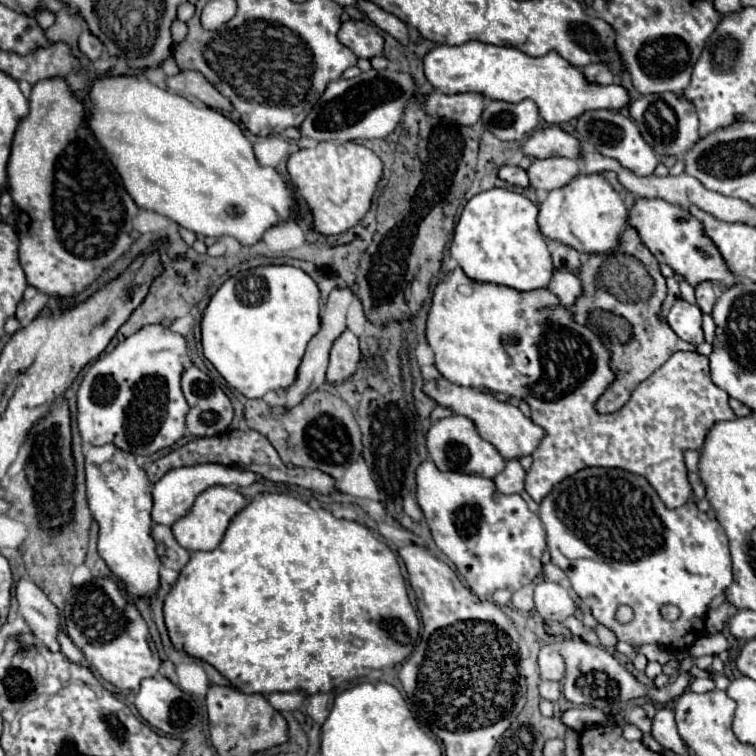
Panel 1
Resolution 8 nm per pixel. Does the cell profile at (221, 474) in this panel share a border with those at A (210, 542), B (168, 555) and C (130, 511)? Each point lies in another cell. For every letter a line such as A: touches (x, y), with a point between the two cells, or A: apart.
A: touches (198, 495)
B: touches (163, 524)
C: touches (152, 504)

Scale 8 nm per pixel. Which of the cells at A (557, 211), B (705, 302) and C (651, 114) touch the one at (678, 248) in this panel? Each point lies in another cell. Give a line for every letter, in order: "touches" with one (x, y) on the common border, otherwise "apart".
A: touches (627, 215)
B: touches (704, 280)
C: apart

